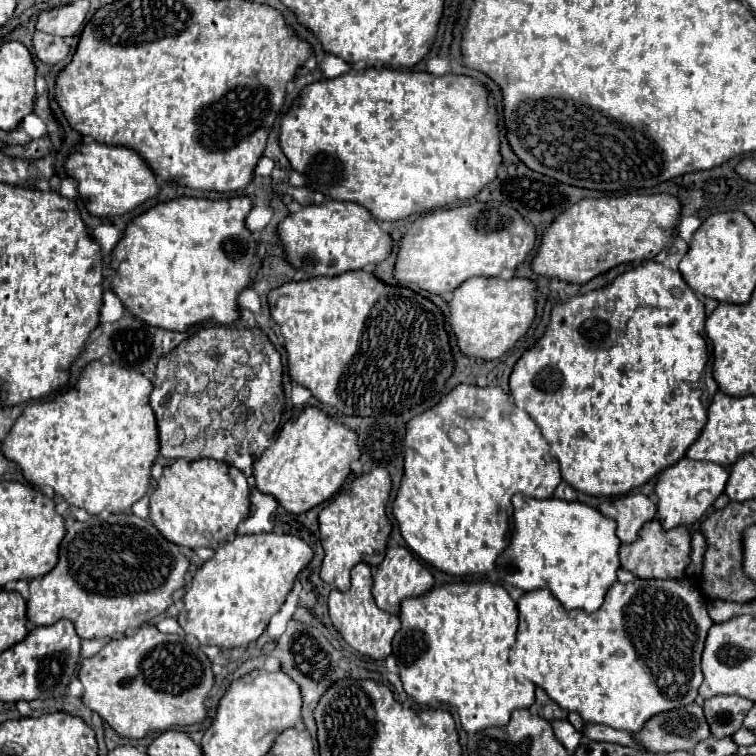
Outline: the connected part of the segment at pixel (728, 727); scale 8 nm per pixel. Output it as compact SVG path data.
M716 695L706 699L702 707L712 737L730 737L734 731L738 731L752 705L752 701L740 695Z

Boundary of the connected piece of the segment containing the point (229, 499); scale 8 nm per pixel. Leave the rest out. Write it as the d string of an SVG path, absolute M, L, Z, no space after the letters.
M176 459L166 465L162 477L150 493L150 523L178 547L218 547L222 541L236 533L240 521L248 517L250 511L250 489L242 471L214 459L186 461Z

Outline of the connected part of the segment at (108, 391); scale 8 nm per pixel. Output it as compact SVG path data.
M90 361L74 387L58 393L50 401L28 405L12 425L2 443L2 453L8 461L16 463L22 475L38 485L52 487L68 505L86 509L90 515L102 511L120 513L128 511L134 501L150 489L150 467L158 455L158 429L154 411L148 405L152 383L138 371L124 369L120 365L102 365Z

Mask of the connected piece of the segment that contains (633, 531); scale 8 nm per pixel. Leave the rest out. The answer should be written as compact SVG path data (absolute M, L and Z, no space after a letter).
M630 493L612 501L618 515L616 519L616 537L622 543L630 543L638 537L638 531L644 523L656 517L656 505L642 493Z

